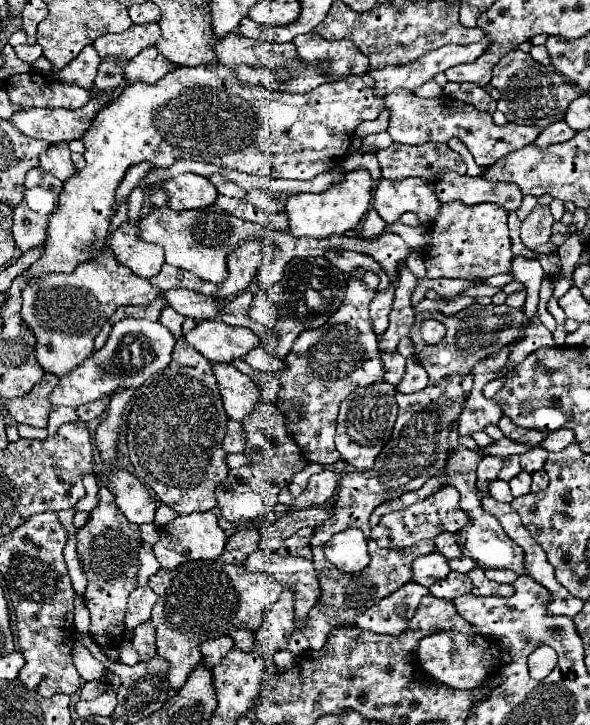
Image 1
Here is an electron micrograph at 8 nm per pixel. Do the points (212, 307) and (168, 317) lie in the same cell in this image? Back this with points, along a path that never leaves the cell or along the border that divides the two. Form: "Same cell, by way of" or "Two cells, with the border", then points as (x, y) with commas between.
Two cells, with the border (167, 305), (170, 306), (170, 308), (173, 308), (178, 314), (181, 314), (185, 317)

